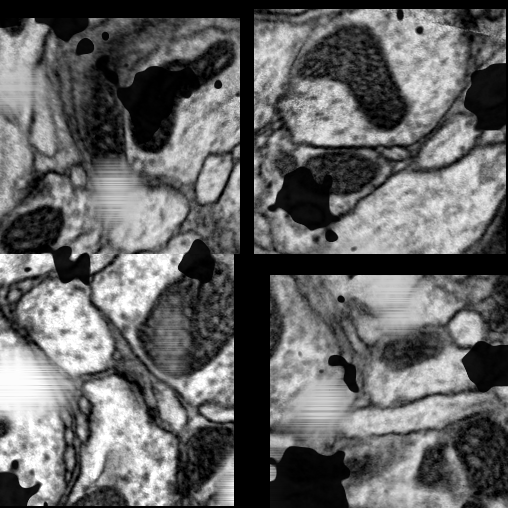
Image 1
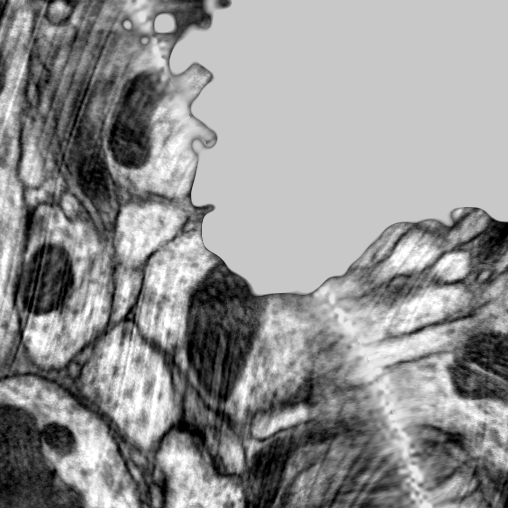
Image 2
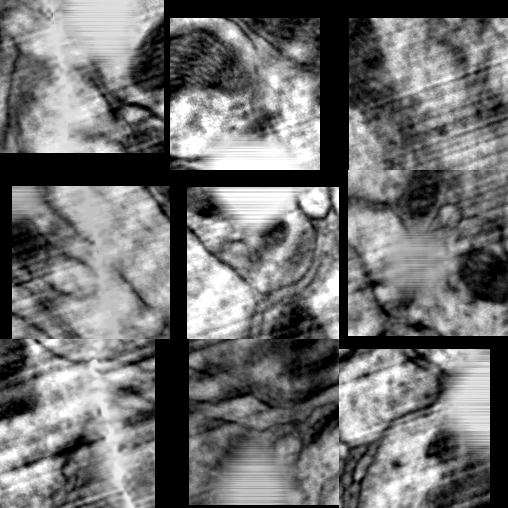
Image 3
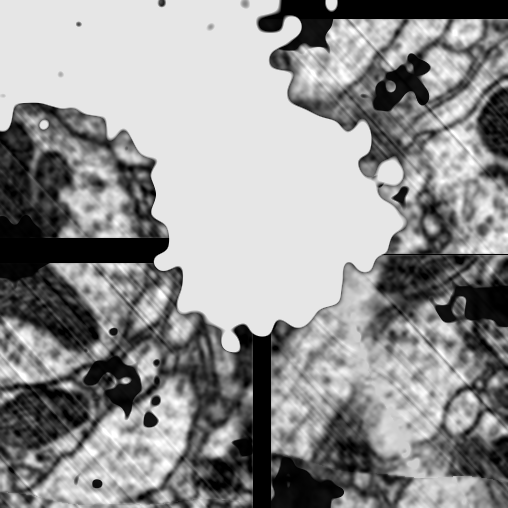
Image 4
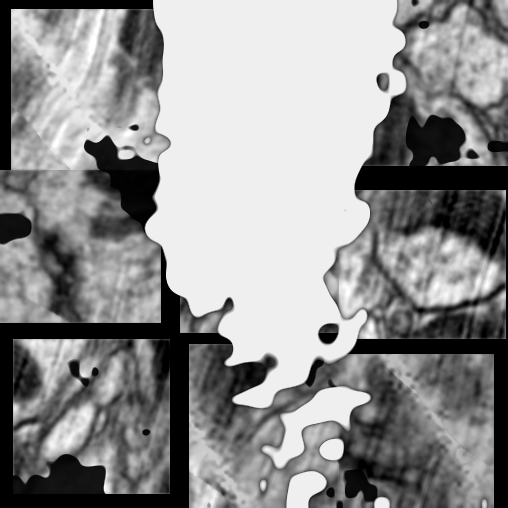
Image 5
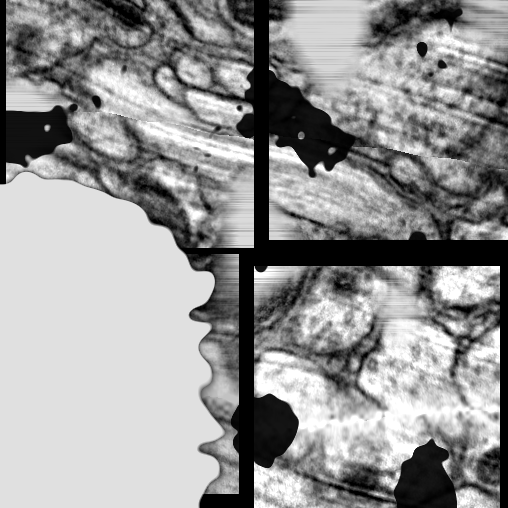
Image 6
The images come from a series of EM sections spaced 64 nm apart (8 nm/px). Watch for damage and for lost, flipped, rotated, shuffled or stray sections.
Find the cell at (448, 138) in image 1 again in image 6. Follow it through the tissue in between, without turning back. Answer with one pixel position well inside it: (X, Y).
(107, 129)

